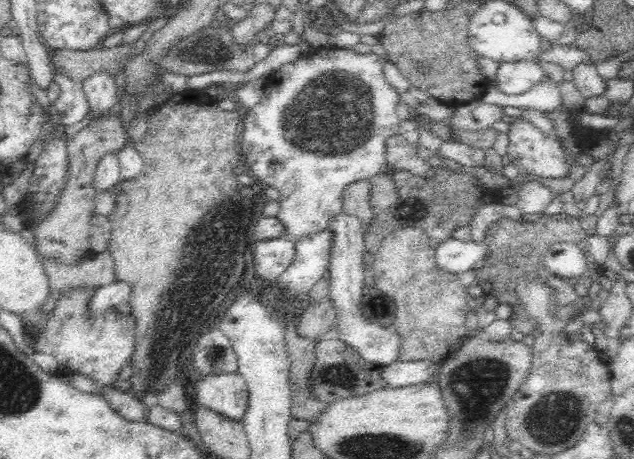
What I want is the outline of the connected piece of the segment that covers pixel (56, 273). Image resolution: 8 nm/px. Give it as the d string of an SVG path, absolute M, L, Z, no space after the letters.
M107 251L96 254L92 259L84 258L82 264L74 266L64 266L51 260L41 262L44 264L49 284L49 295L41 306L46 314L55 308L62 296L66 296L66 292L72 292L76 288L95 291L114 281L113 262Z

